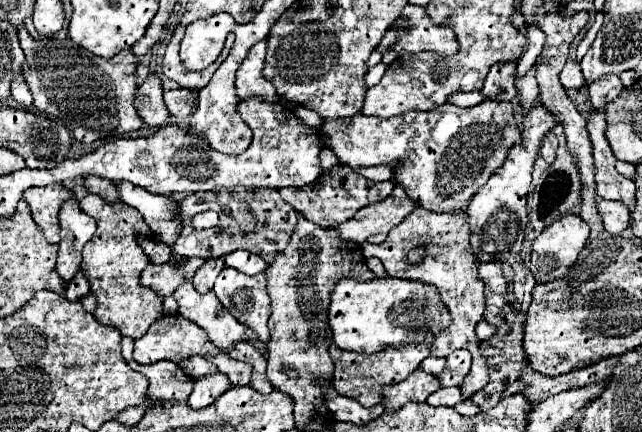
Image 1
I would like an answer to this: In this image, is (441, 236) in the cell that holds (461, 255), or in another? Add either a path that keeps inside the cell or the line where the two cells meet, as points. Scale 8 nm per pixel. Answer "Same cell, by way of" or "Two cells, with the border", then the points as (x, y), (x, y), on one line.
Same cell, by way of (451, 243)

